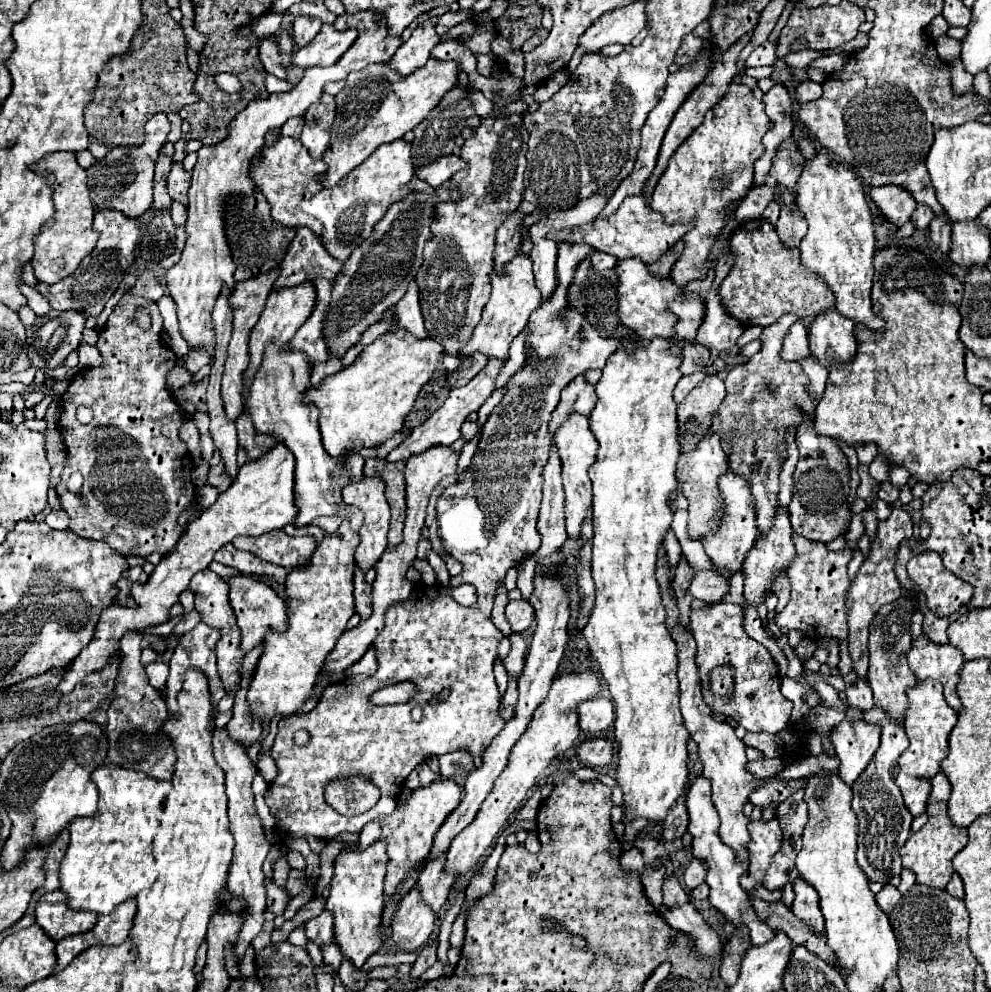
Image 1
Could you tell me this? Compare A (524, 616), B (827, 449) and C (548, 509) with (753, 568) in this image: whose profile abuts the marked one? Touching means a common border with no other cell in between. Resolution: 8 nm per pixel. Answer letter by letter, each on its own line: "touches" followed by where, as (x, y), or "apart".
A: apart
B: touches (789, 520)
C: apart

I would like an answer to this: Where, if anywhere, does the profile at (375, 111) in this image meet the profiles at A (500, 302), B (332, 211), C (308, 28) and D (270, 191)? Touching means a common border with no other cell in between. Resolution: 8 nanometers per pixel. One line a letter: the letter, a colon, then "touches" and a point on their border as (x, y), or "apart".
A: apart
B: touches (363, 162)
C: apart
D: touches (325, 172)

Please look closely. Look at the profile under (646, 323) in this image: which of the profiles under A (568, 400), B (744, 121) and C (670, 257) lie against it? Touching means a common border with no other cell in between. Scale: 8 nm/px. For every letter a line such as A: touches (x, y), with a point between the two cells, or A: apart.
A: apart
B: touches (672, 301)
C: touches (655, 274)

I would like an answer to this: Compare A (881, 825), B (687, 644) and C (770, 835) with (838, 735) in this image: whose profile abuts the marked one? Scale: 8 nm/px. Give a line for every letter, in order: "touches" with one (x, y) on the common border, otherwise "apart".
A: touches (875, 750)
B: touches (839, 763)
C: apart

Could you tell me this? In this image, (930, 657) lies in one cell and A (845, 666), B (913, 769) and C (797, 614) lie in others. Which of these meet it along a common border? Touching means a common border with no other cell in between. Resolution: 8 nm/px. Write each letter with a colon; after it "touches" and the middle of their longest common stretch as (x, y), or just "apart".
A: apart
B: touches (942, 692)
C: apart

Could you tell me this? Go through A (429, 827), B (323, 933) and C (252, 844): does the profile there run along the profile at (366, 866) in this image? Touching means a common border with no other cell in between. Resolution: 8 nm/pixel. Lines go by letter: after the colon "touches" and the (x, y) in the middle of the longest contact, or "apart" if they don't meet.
A: touches (387, 862)
B: touches (332, 925)
C: apart

